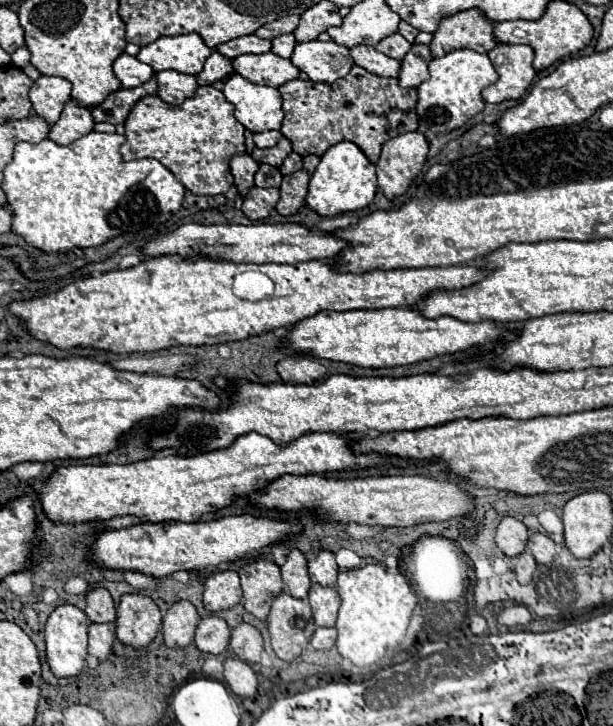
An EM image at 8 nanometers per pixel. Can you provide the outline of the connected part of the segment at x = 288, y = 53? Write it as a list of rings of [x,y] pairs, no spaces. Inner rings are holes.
[[[286,33],[286,35],[280,35],[278,39],[272,39],[272,53],[280,55],[284,59],[290,59],[292,57],[294,47],[296,47],[294,33]]]

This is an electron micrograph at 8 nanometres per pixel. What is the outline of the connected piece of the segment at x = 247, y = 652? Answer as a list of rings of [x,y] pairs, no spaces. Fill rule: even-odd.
[[[240,623],[238,627],[232,629],[232,639],[230,639],[232,651],[246,663],[260,663],[260,653],[262,653],[262,633],[250,625],[250,623]]]

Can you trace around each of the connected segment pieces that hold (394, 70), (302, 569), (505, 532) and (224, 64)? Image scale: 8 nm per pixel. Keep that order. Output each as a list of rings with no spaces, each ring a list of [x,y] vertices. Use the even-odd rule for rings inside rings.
[[[358,45],[350,49],[350,55],[356,65],[364,67],[366,71],[380,75],[380,77],[398,77],[400,73],[400,61],[392,59],[380,51],[376,51],[372,45]]]
[[[290,549],[286,563],[282,565],[282,579],[286,583],[286,589],[290,595],[298,599],[306,599],[310,591],[310,577],[308,577],[308,561],[306,555],[300,549]]]
[[[504,517],[496,531],[496,545],[504,551],[504,555],[516,557],[524,551],[528,537],[530,537],[530,531],[520,519]]]
[[[214,51],[214,53],[206,59],[206,63],[204,63],[202,73],[198,75],[198,83],[200,83],[200,85],[210,85],[210,83],[214,83],[214,81],[218,81],[218,79],[224,79],[224,77],[232,75],[232,73],[234,73],[232,61],[230,61],[228,57],[224,57],[222,53]]]

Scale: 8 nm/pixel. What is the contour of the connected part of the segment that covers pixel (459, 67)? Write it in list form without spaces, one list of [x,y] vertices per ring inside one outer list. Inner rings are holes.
[[[458,49],[444,57],[432,59],[430,63],[430,79],[418,87],[418,105],[416,113],[420,117],[420,131],[432,133],[448,133],[452,129],[462,127],[470,117],[484,111],[482,91],[496,83],[498,73],[490,63],[488,55],[476,53],[472,49]]]

